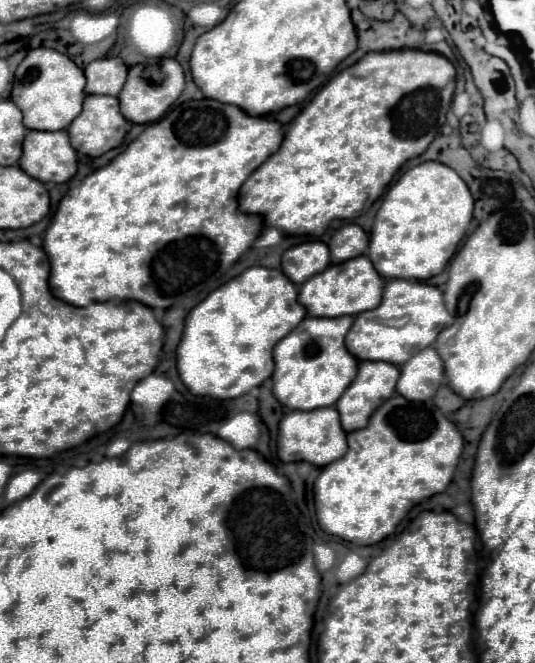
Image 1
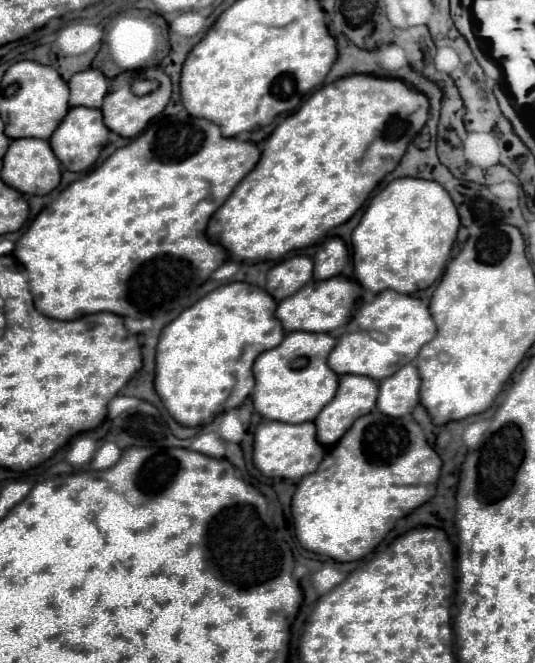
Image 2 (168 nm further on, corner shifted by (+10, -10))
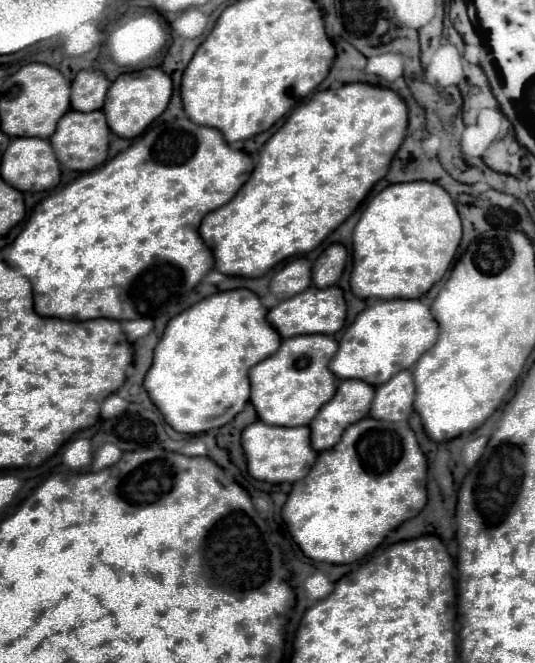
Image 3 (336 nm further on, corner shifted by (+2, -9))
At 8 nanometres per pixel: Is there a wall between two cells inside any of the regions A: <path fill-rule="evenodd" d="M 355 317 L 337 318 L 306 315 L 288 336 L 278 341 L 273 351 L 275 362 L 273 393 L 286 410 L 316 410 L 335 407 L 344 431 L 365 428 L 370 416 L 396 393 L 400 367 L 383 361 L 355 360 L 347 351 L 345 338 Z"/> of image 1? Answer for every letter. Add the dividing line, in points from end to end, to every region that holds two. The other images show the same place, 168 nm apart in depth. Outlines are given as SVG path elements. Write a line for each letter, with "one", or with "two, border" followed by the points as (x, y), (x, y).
A: two, border (359, 361), (356, 375), (338, 397), (334, 404), (335, 406)

